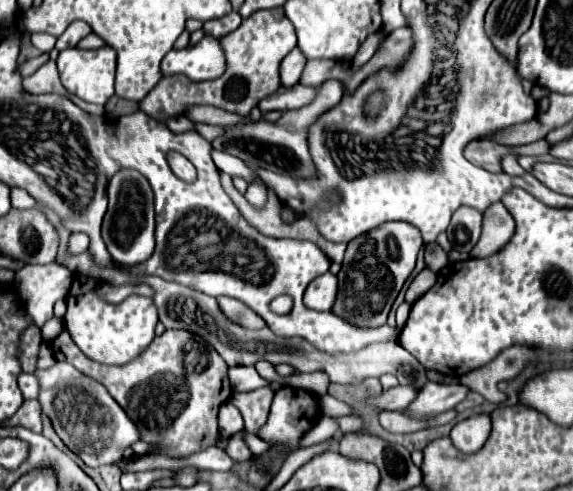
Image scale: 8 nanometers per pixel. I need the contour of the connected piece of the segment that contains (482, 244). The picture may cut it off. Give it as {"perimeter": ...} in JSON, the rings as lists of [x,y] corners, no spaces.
{"perimeter":[[[494,202],[492,206],[488,206],[488,210],[484,210],[482,236],[474,246],[474,250],[470,252],[470,256],[484,258],[484,256],[496,254],[496,250],[500,250],[512,238],[514,228],[516,228],[514,218],[504,208],[504,204]]]}

